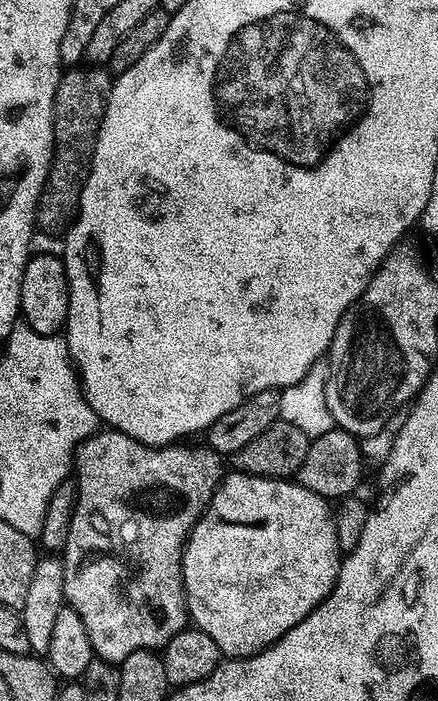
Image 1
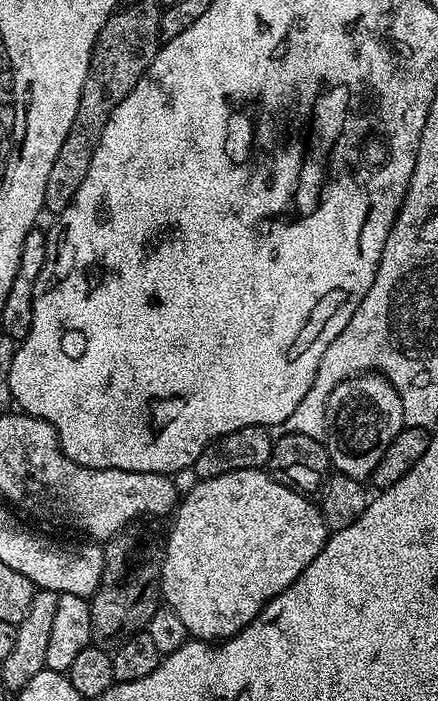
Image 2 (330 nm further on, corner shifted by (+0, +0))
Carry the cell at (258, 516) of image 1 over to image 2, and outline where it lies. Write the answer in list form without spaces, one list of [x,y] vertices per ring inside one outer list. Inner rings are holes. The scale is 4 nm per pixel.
[[[259,468],[254,470],[234,470],[230,474],[218,474],[218,478],[196,482],[196,485],[185,496],[183,493],[182,499],[171,517],[171,520],[173,519],[172,533],[169,534],[168,540],[166,536],[166,543],[163,545],[164,563],[160,566],[160,590],[163,603],[172,608],[174,614],[178,614],[178,618],[182,618],[182,626],[186,626],[189,637],[205,642],[223,642],[229,636],[235,636],[274,597],[282,594],[282,590],[289,588],[300,577],[302,570],[306,570],[306,566],[310,566],[310,562],[314,562],[314,558],[318,558],[318,554],[324,548],[330,533],[324,525],[324,519],[319,507],[313,501],[311,504],[308,500],[311,499],[305,493],[298,492],[294,488],[287,488],[286,485],[278,483],[267,471]]]

